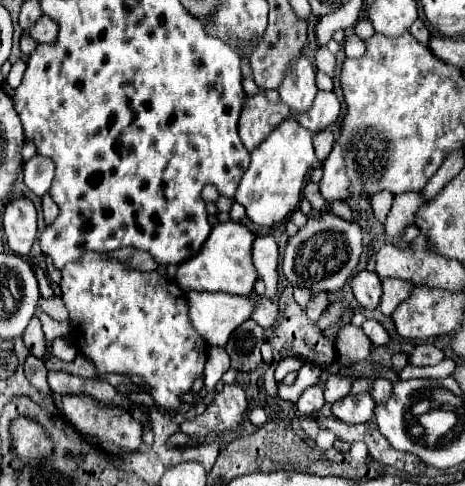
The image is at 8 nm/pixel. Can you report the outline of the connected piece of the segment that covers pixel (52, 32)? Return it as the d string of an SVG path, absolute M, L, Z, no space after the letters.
M43 14L43 16L27 30L27 34L29 34L31 38L35 38L37 42L53 42L55 36L57 36L57 24Z

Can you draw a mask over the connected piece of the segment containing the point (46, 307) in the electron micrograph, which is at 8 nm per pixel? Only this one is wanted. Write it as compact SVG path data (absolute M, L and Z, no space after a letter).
M51 296L51 298L41 298L39 306L43 312L47 312L51 318L63 322L67 320L67 308L63 306L63 302L59 302L59 296Z

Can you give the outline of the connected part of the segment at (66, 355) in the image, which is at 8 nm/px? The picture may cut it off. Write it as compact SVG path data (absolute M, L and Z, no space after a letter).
M55 338L53 340L53 354L57 358L61 358L63 362L73 362L77 356L77 350L71 344L67 344L65 338Z

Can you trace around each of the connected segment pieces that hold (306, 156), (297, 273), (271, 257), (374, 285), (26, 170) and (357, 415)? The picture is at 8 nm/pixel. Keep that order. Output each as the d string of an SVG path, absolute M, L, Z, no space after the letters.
M295 118L283 120L275 132L267 136L253 152L251 164L239 182L239 190L235 192L235 200L245 206L245 212L251 222L259 226L273 226L287 220L299 206L301 188L305 184L307 170L321 166L313 150L313 134L303 128Z
M323 210L307 216L305 226L301 226L297 234L287 240L283 254L283 274L291 284L303 286L307 290L333 292L343 288L347 278L353 276L359 256L361 226L357 222L341 220L331 210Z
M271 234L257 236L253 242L253 264L259 272L259 278L265 280L267 292L265 296L271 300L277 292L277 262L279 262L279 248Z
M361 270L351 280L353 294L365 310L373 310L381 300L381 278L371 270Z
M37 154L23 164L23 182L33 194L37 196L47 194L51 188L51 180L53 180L53 162L49 158Z
M363 392L357 396L345 396L331 404L333 414L347 424L367 422L373 416L373 408L375 408L375 402L369 392Z

